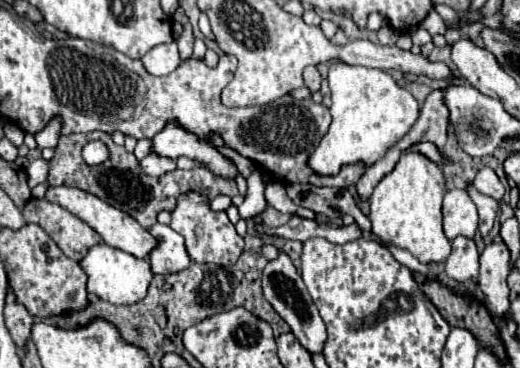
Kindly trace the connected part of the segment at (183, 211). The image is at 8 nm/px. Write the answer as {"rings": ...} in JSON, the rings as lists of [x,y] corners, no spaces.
{"rings":[[[187,190],[179,194],[177,206],[171,212],[171,228],[185,238],[187,252],[193,262],[213,262],[219,266],[229,266],[237,262],[243,252],[243,238],[237,234],[233,222],[227,218],[227,212],[211,210],[211,202],[197,190]]]}

